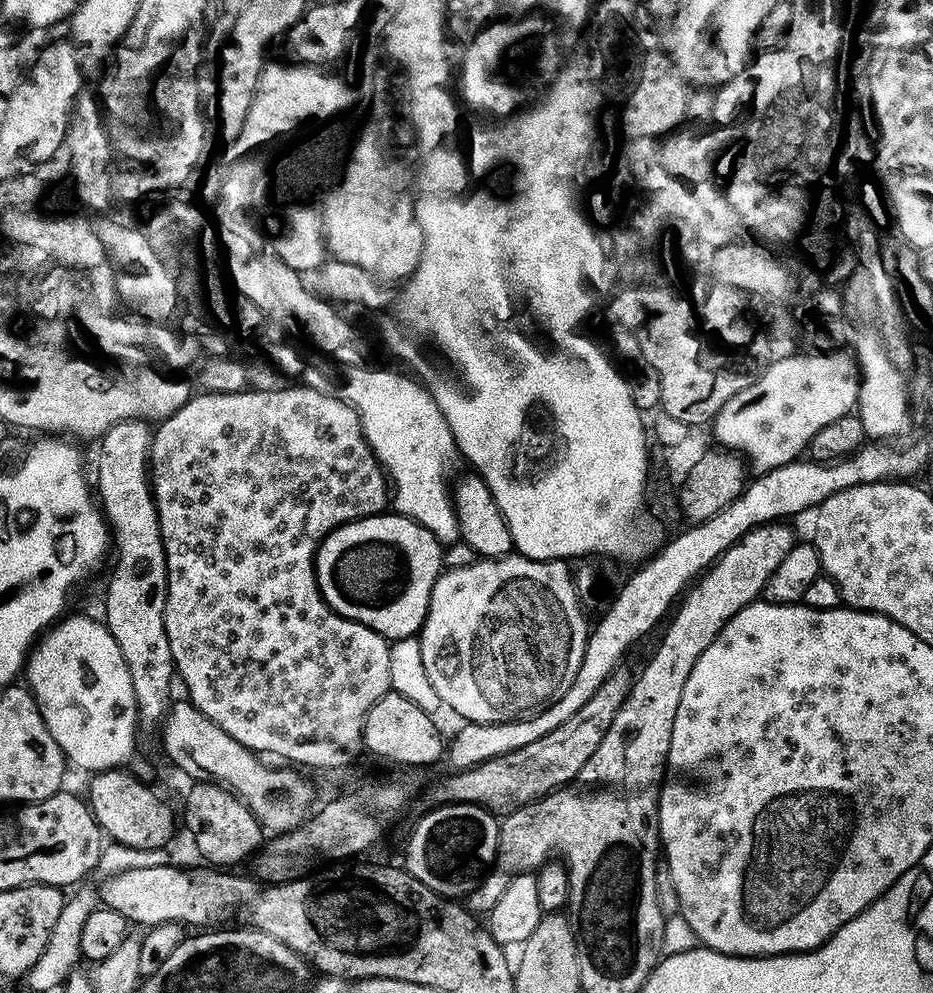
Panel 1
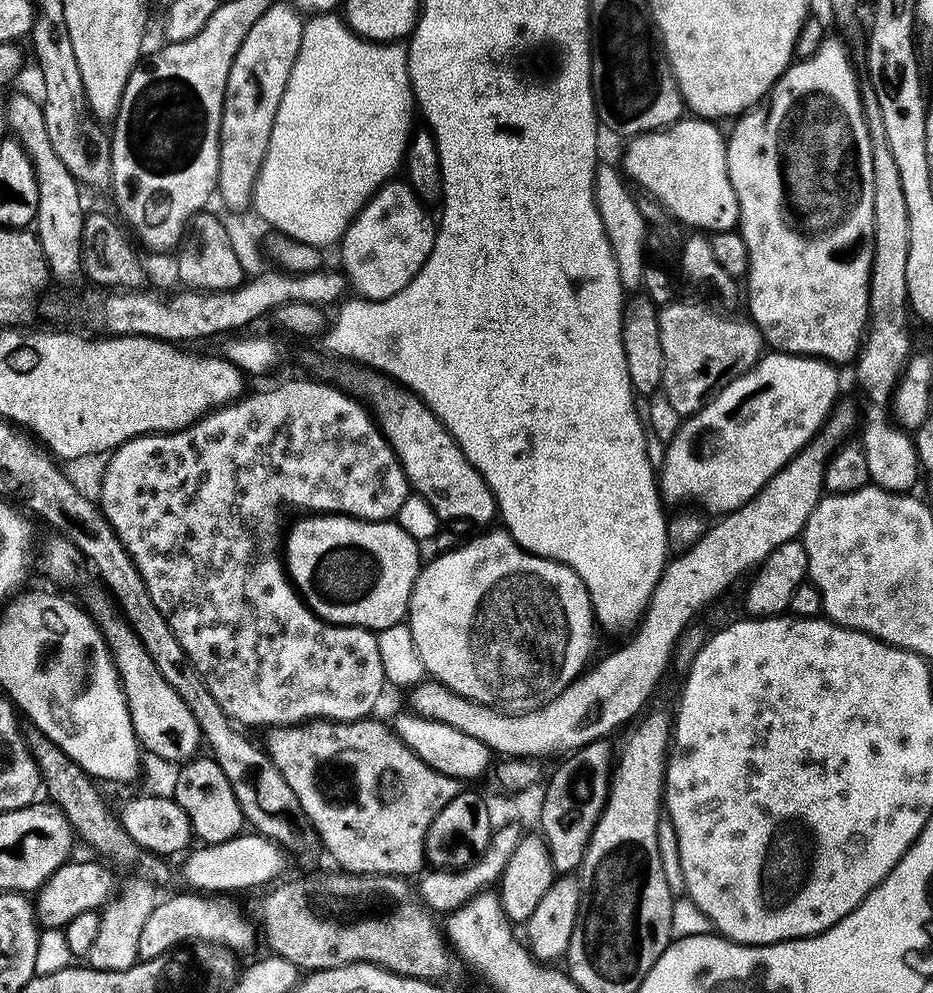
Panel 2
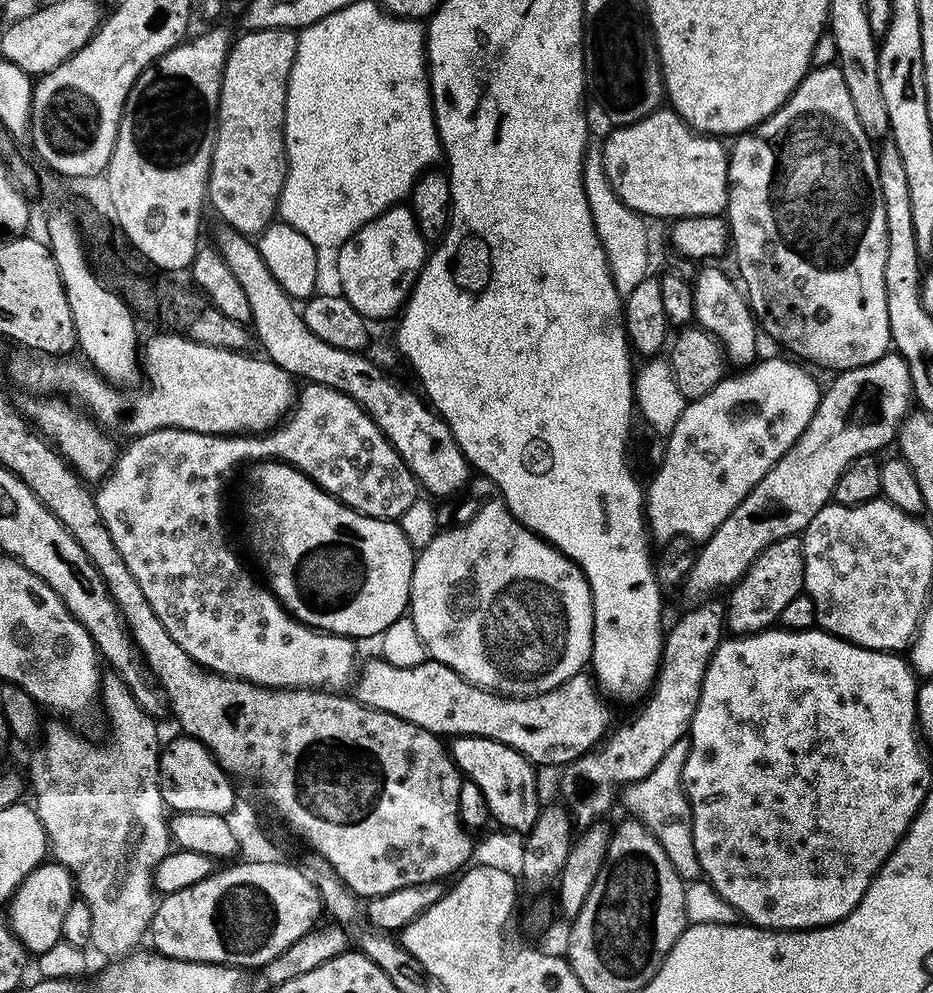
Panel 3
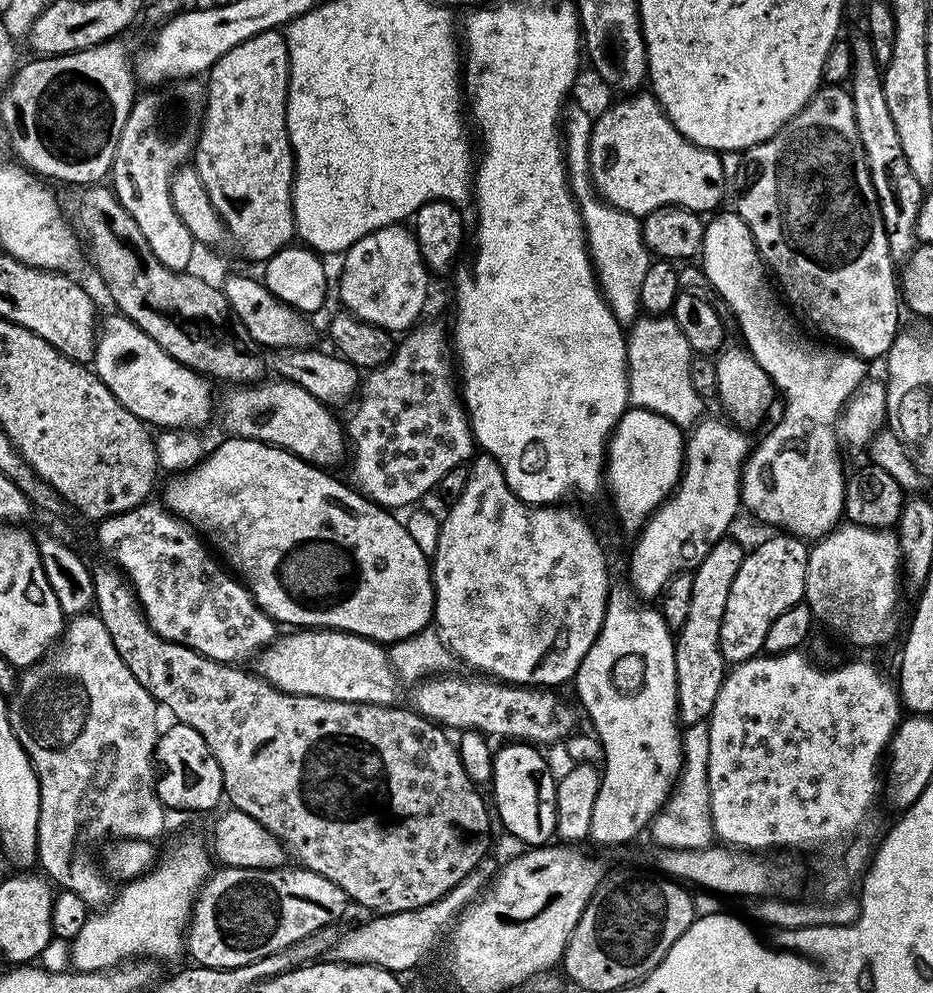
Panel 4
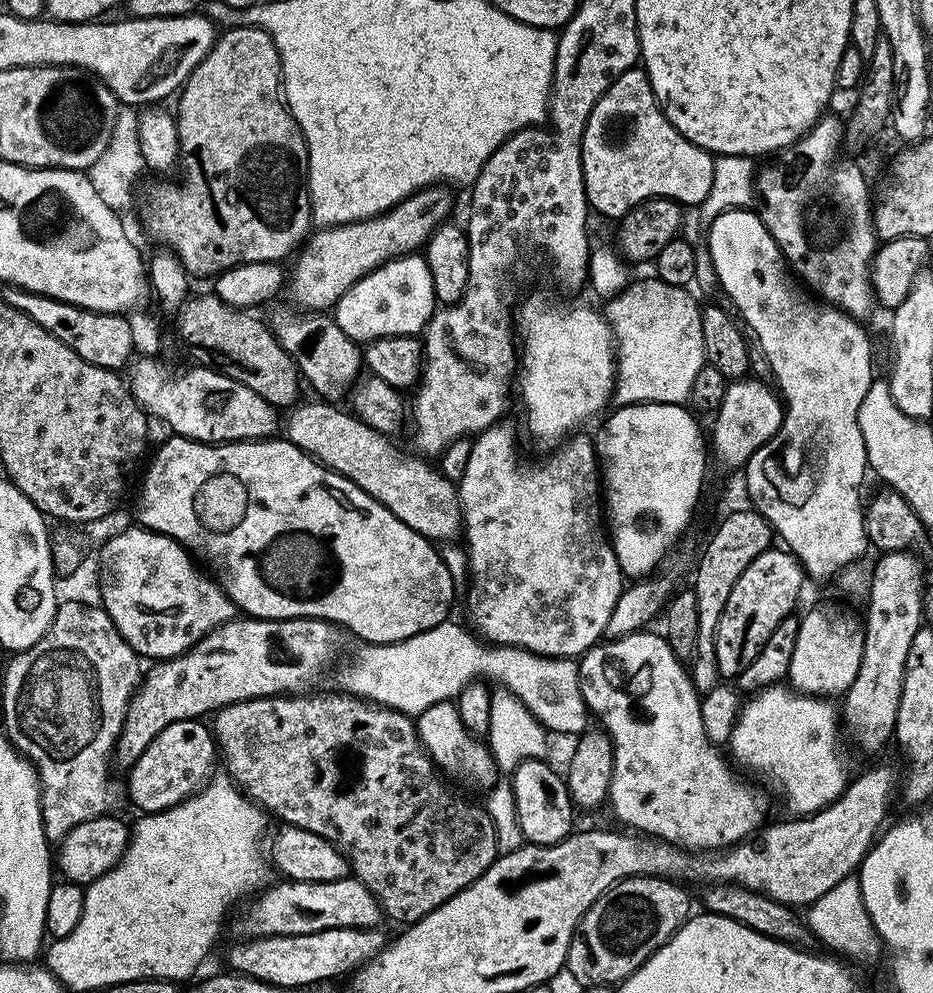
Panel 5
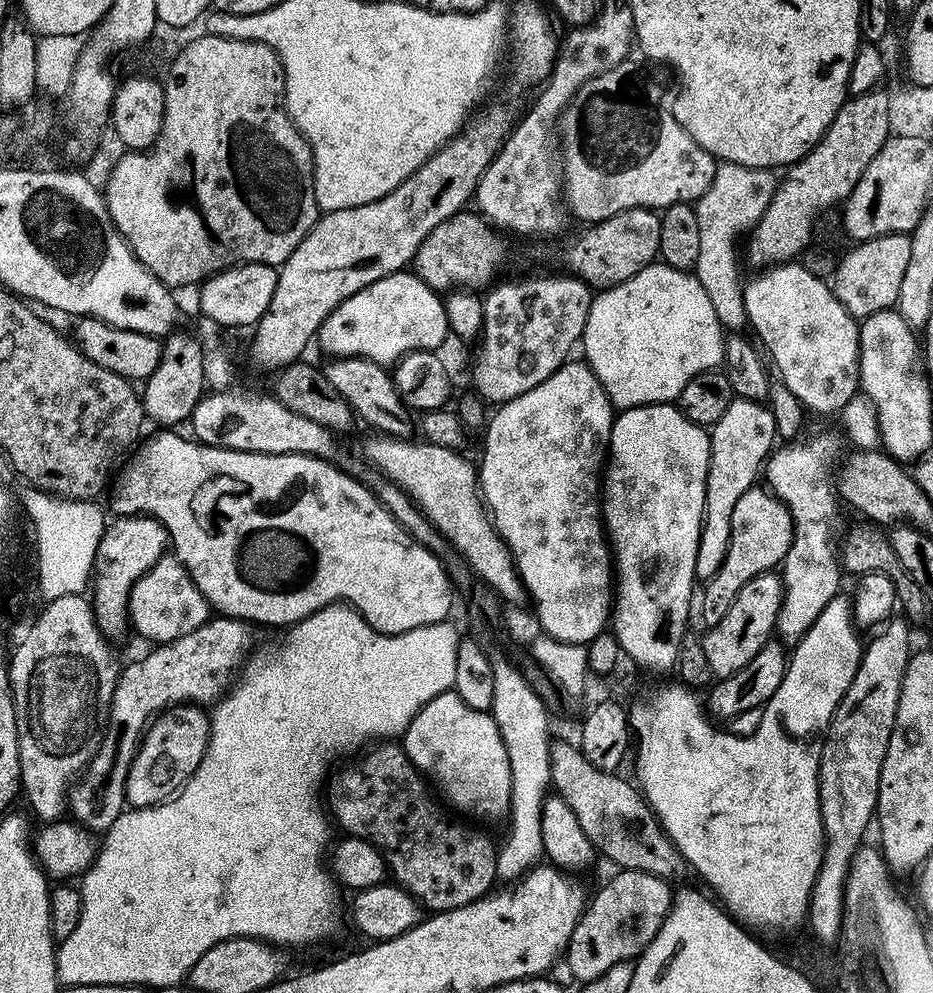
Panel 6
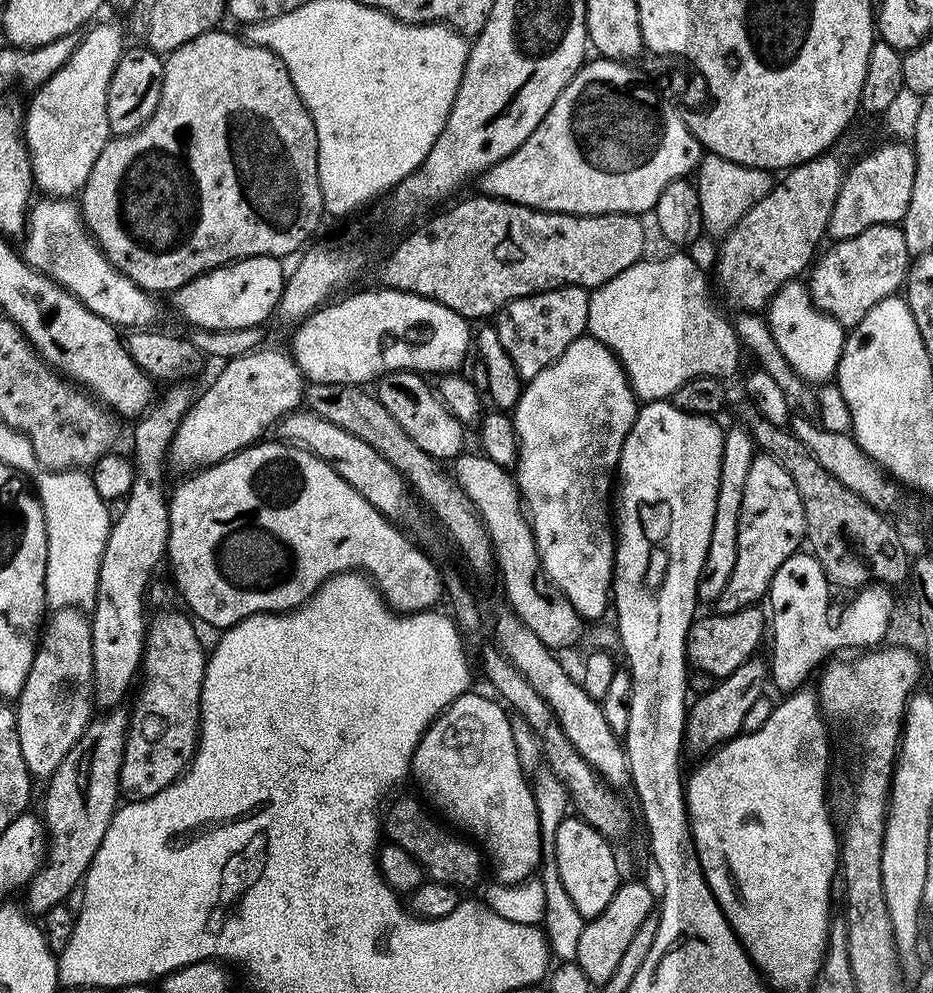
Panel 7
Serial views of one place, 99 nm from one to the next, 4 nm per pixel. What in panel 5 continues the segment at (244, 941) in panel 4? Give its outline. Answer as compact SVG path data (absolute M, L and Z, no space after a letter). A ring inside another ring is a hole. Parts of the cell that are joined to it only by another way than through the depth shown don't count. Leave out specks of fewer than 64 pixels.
M353 876L334 882L306 883L281 881L268 890L263 889L236 918L233 932L239 939L270 936L293 936L317 933L326 929L376 928L383 919L380 904L364 883ZM266 890L266 891L265 891Z

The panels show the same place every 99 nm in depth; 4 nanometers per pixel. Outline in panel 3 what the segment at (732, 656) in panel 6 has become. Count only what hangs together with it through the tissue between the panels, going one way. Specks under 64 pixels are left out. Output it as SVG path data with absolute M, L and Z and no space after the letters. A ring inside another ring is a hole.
M787 536L778 542L766 546L762 554L754 558L754 562L746 570L742 579L732 585L726 604L726 628L729 633L737 636L751 636L753 632L765 631L779 621L782 609L794 597L804 592L804 545L800 536Z

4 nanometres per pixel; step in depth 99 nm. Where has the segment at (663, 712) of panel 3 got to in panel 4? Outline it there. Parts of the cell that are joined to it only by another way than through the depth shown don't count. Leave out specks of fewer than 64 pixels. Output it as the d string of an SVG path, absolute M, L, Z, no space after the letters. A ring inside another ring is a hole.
M732 539L718 541L710 550L710 554L706 554L706 558L702 558L702 562L692 572L694 594L690 598L690 615L674 636L676 706L678 719L684 726L702 723L712 715L718 690L722 690L722 682L726 675L726 661L720 652L722 614L726 614L726 598L730 594L730 586L734 583L734 577L738 575L738 566L742 566L746 555L746 548Z

